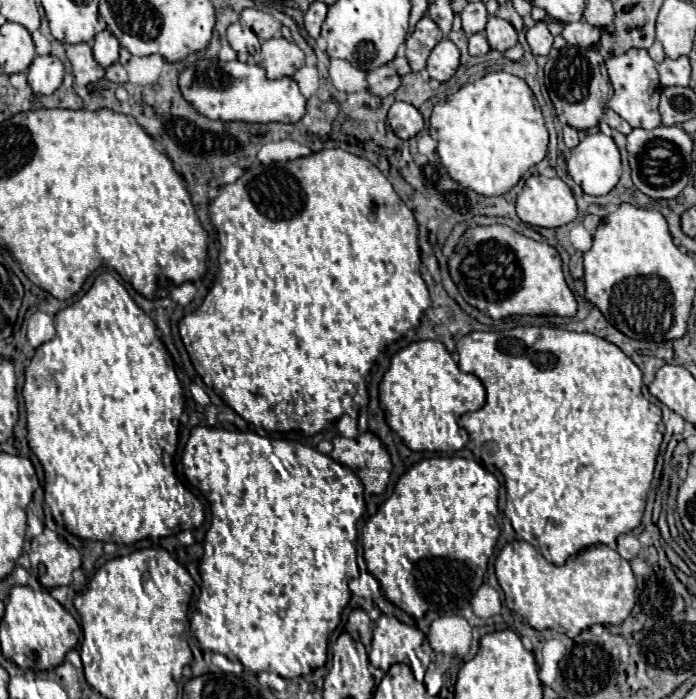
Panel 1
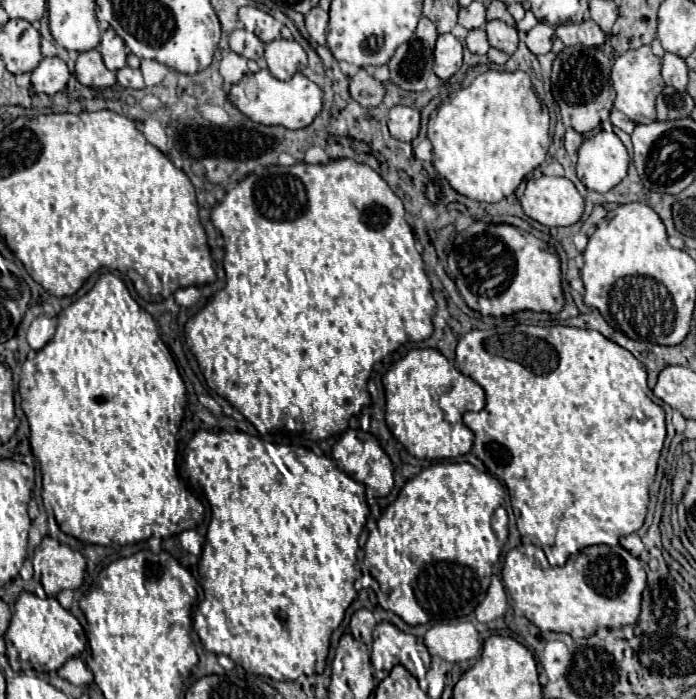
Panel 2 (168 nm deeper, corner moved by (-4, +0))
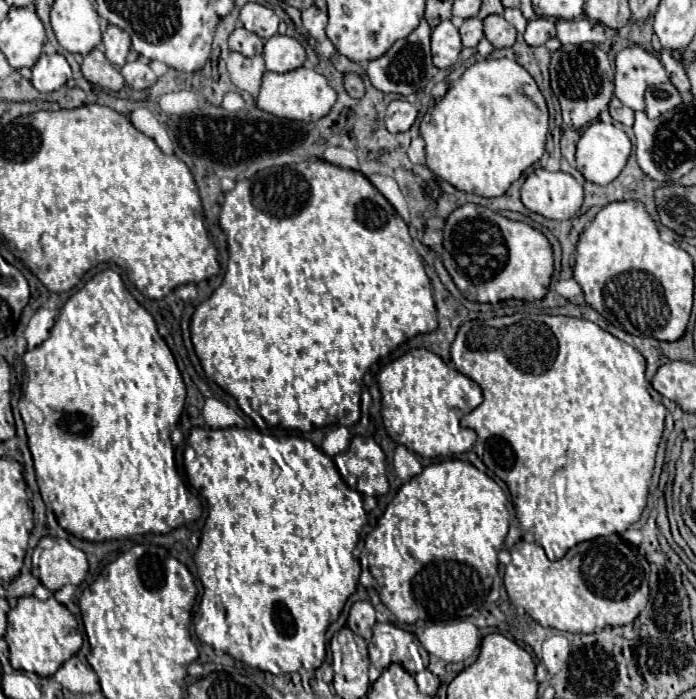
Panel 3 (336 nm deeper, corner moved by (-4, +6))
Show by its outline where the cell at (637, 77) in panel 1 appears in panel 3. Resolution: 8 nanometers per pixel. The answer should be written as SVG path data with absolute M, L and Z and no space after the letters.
M628 46L616 56L616 98L632 110L646 110L644 92L648 86L668 82L668 74L652 52L640 46Z

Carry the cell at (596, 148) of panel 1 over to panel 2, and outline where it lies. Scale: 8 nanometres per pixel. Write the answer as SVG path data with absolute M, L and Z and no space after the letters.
M600 130L582 142L576 174L588 190L604 194L624 180L628 162L628 152L620 138L614 132Z

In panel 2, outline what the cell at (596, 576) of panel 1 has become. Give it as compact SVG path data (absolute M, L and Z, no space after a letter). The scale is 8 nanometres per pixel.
M520 544L506 554L504 568L504 588L509 604L515 613L515 606L520 616L526 616L532 624L536 624L542 632L552 630L556 633L570 634L576 638L588 638L598 628L622 628L628 624L636 624L640 614L642 590L646 588L646 572L636 556L632 556L622 546L590 546L568 558L564 566L550 566L544 550L534 544Z

